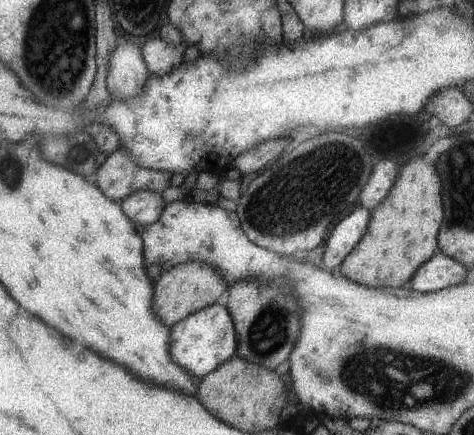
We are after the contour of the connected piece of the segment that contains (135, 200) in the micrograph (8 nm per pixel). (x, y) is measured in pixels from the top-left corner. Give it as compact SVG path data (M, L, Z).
M137 190L125 196L120 208L123 214L139 224L153 224L164 208L163 198L157 192Z

